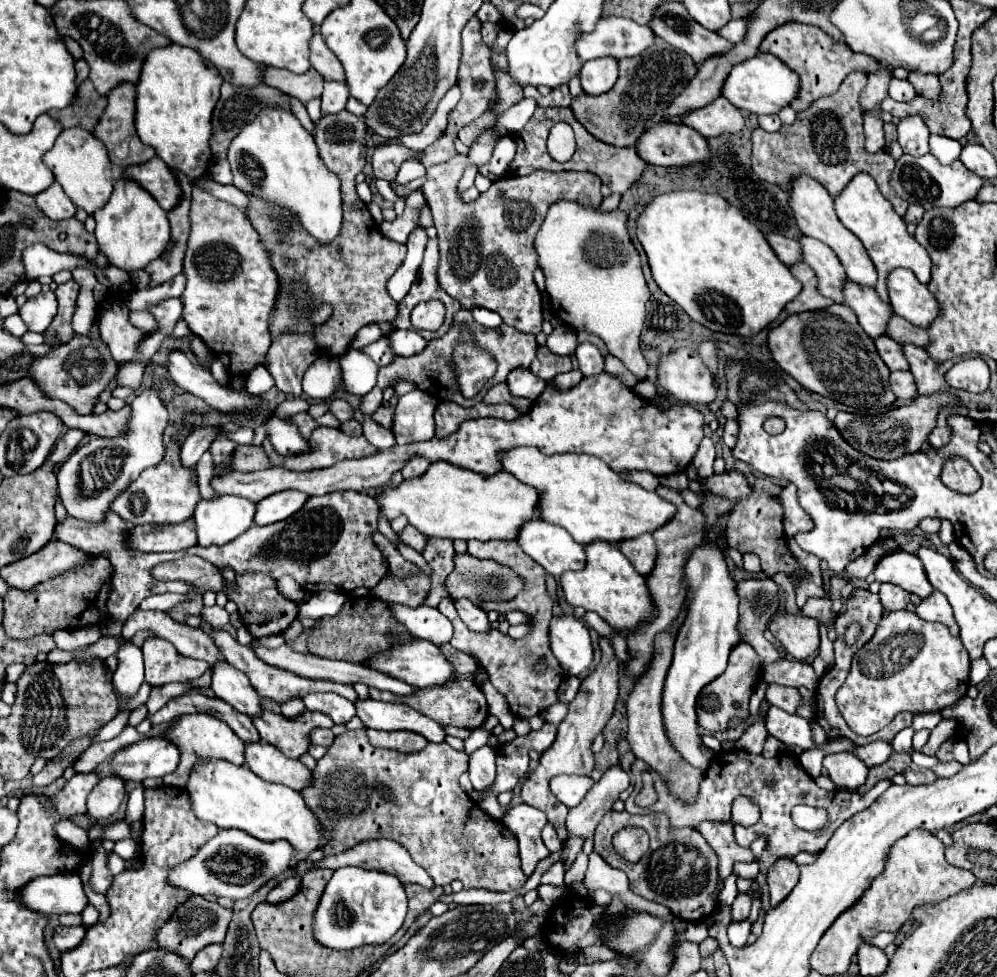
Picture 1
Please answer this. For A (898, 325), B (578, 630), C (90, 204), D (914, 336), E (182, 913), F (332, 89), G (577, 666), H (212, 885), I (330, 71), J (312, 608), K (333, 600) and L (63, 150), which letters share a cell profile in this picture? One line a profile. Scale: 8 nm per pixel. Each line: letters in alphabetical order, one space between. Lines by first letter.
A D
B G
C L
E
F
H
I
J K

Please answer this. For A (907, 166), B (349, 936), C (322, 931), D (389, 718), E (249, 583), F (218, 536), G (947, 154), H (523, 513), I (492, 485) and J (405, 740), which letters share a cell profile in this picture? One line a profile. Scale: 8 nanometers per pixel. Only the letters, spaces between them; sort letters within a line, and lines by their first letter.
A
B C
D
E
F
G
H I
J

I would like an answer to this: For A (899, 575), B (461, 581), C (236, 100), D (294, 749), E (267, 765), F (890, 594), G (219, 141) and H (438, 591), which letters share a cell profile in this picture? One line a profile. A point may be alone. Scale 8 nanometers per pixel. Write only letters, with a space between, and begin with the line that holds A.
A
B
C G
D
E
F
H

